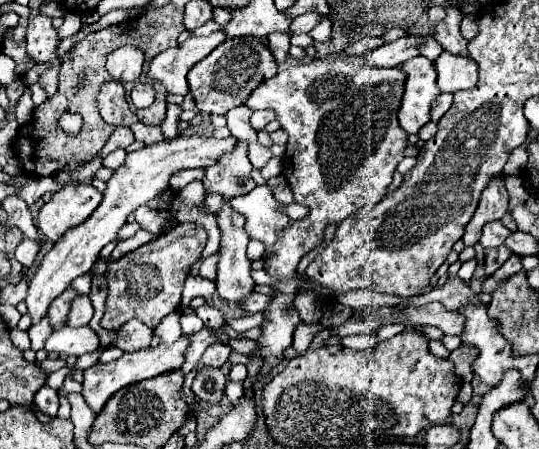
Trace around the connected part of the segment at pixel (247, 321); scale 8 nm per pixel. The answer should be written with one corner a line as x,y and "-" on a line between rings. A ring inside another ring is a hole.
259,312
259,314
247,314
247,316
239,318
239,320
225,320
225,326
229,326
229,328
233,328
235,332
243,334
243,332
255,328
255,326
261,326
265,320
267,320
267,318
265,318
265,312

